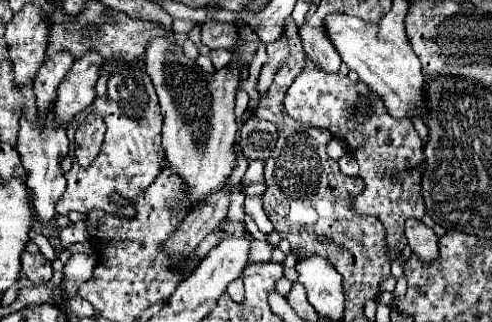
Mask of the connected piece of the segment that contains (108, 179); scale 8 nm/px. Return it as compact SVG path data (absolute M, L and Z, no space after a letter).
M126 71L118 73L108 79L108 95L96 97L90 111L98 113L106 123L106 137L102 143L100 155L92 161L90 167L80 167L74 159L74 131L76 131L76 119L68 125L68 139L72 141L68 157L72 159L72 169L64 175L68 181L66 193L62 195L56 211L60 215L66 215L68 211L80 211L88 215L94 209L102 209L112 215L134 219L134 205L126 205L124 209L118 209L112 205L110 195L120 193L126 199L134 199L142 195L156 175L164 169L166 155L160 143L160 131L162 131L162 113L160 103L154 91L152 81L148 79L146 71Z

